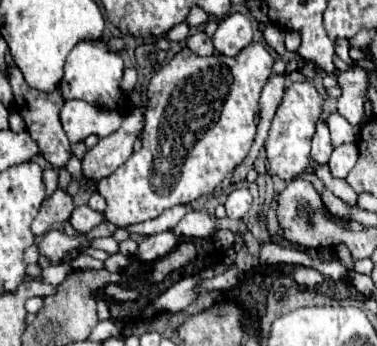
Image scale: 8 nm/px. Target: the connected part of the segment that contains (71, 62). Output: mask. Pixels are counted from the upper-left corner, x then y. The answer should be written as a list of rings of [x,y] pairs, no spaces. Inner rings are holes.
[[[102,40],[100,42],[80,42],[80,46],[76,46],[66,58],[64,80],[60,84],[60,92],[62,92],[62,96],[66,96],[66,100],[84,100],[96,108],[120,112],[122,116],[126,116],[126,114],[130,114],[130,100],[120,88],[124,68],[126,66],[124,66],[124,60],[120,58],[120,54],[110,52],[102,44]],[[100,96],[110,96],[110,100],[104,106],[100,106]]]

